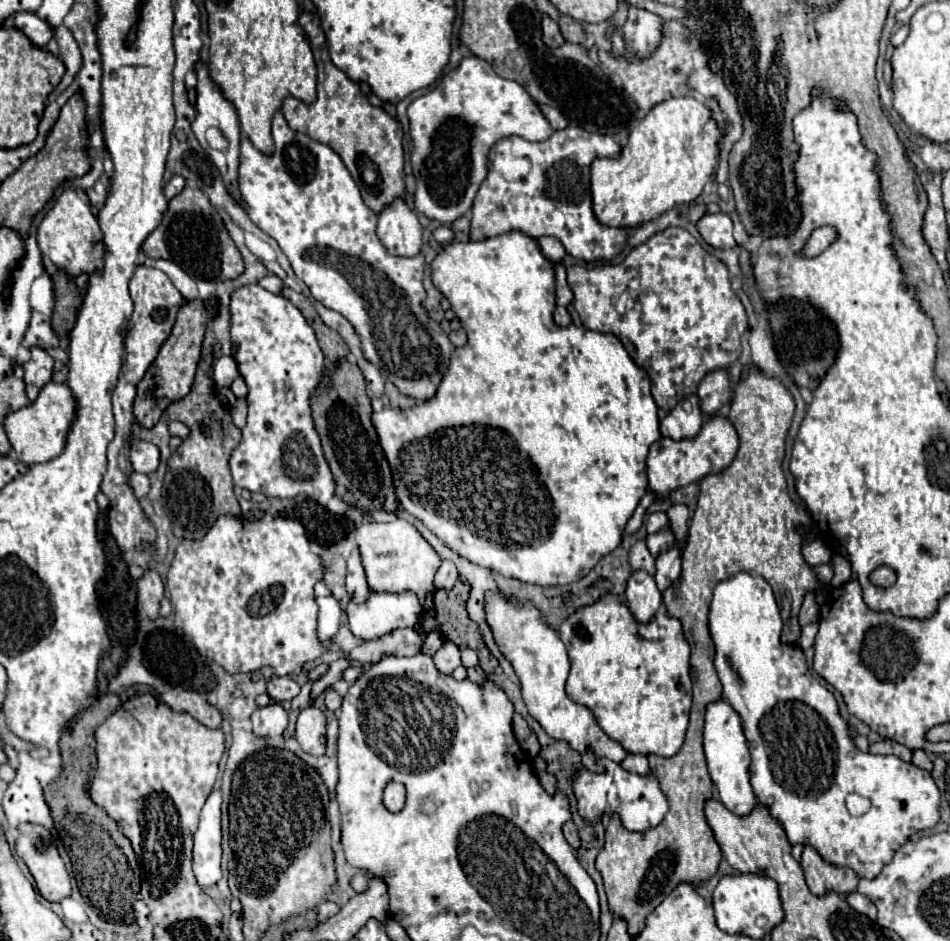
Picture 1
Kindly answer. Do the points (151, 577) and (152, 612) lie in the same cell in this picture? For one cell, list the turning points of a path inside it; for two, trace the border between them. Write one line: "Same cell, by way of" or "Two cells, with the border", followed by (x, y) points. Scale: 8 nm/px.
Same cell, by way of (147, 581)

